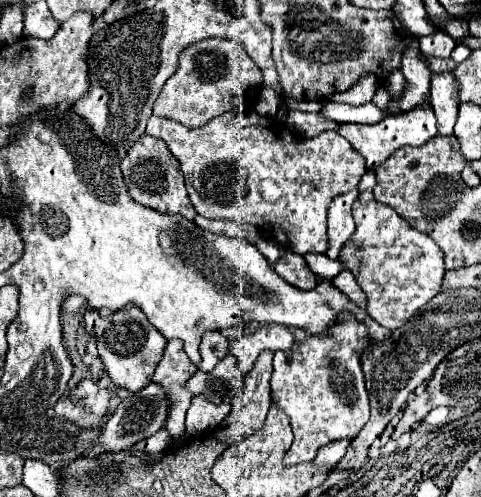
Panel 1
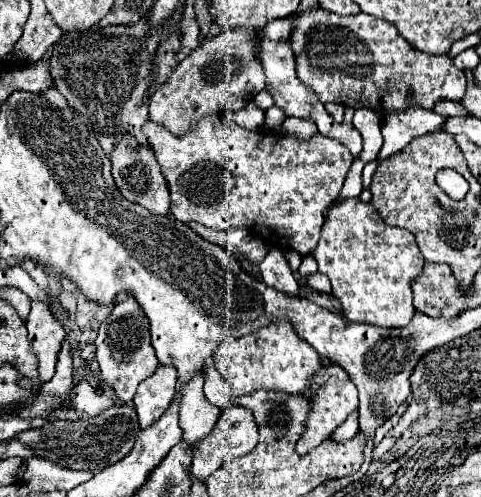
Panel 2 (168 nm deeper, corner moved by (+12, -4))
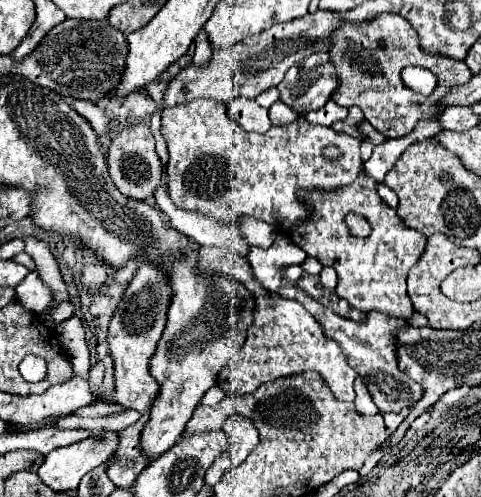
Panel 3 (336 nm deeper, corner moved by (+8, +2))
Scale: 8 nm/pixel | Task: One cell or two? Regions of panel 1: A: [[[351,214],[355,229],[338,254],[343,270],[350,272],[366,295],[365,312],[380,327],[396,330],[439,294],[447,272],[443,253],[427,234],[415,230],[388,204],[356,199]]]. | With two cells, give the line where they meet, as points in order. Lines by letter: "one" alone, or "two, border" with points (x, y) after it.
A: one

